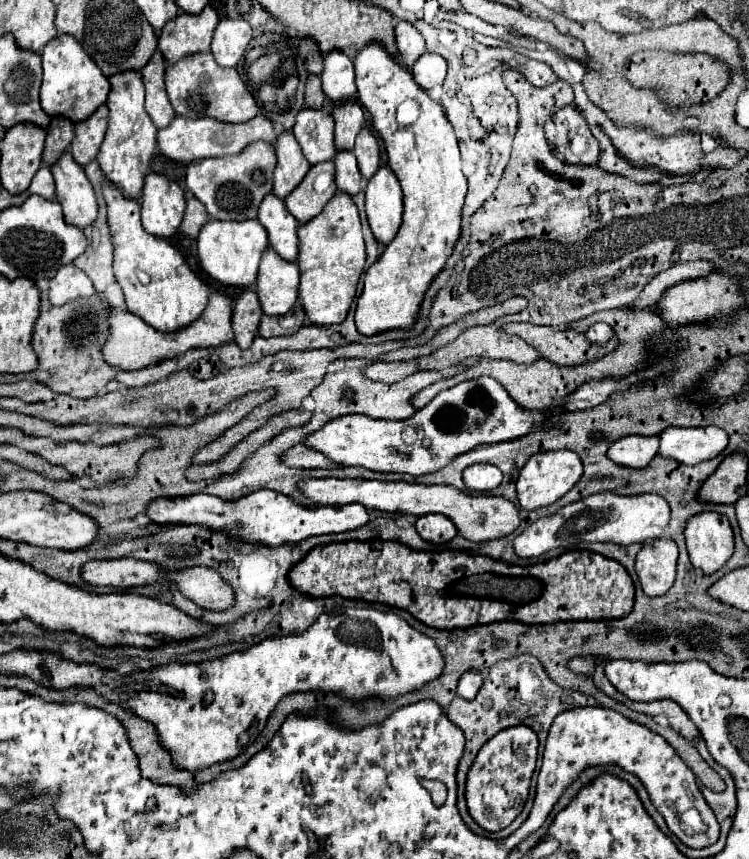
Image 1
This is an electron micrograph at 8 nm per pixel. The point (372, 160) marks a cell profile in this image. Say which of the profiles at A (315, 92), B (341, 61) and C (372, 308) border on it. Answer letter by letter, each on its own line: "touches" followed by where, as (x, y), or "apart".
A: apart
B: apart
C: touches (376, 135)

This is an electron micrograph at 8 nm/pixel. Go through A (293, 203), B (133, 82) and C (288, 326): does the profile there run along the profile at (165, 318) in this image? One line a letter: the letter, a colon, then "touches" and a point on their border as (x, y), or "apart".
A: apart
B: touches (123, 192)
C: apart

